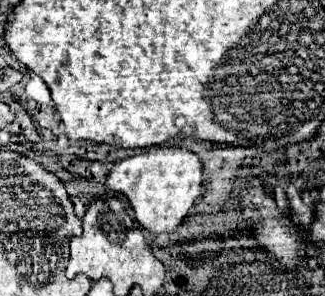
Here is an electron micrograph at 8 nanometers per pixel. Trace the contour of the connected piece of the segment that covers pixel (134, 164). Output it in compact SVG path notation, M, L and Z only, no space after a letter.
M170 145L118 161L108 179L106 191L124 193L134 209L134 217L152 233L172 231L186 217L192 203L202 195L202 161L186 147Z

